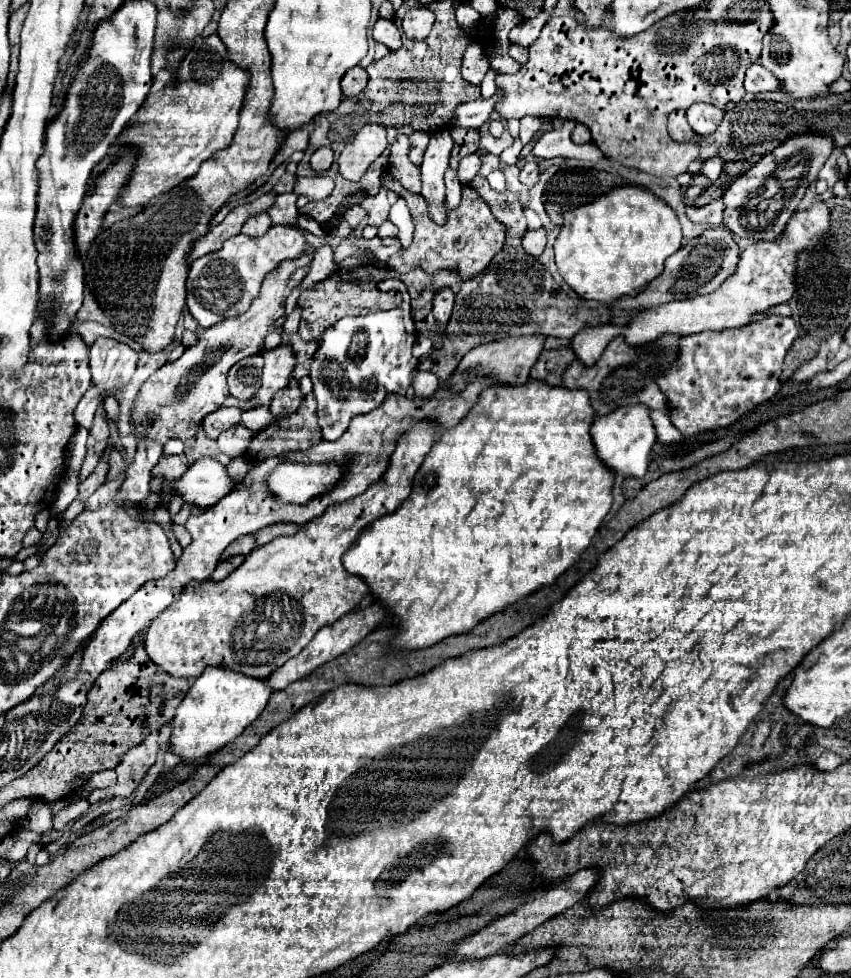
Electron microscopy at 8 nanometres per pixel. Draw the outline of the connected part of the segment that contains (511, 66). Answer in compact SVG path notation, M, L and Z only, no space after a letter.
M494 54L494 56L492 56L490 66L492 66L492 70L496 70L496 72L508 72L508 74L518 72L518 68L520 68L520 64L518 64L514 58L510 58L510 56L500 56L500 54Z

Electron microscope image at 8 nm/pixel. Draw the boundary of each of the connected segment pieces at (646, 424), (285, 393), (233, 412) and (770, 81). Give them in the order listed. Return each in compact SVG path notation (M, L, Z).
M622 406L602 418L594 418L592 424L592 444L596 448L598 460L614 472L614 476L642 478L648 470L650 450L656 442L656 432L650 420L650 410L646 406Z
M292 378L290 384L272 398L270 412L272 412L276 418L294 414L294 412L300 408L302 398L304 398L304 396L302 396L302 392L300 392L300 388L298 388L298 382Z
M222 406L222 408L218 408L216 412L212 412L204 418L202 428L204 428L208 438L216 440L224 430L228 430L228 428L232 428L240 422L240 414L242 412L238 408L224 408Z
M752 64L746 70L744 78L744 90L746 92L770 92L780 90L780 82L774 78L772 72L768 72L762 64Z

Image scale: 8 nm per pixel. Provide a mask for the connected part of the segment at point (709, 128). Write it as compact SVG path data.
M692 104L686 110L688 124L694 128L694 132L698 132L702 136L712 134L718 128L718 124L722 122L722 116L724 116L724 112L710 104Z

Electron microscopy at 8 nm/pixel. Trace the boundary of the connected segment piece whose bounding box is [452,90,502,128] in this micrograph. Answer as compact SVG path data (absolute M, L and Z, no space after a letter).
M498 90L490 100L466 100L462 104L456 106L454 110L454 118L452 118L452 126L456 128L480 128L490 112L494 110L494 102L498 102L502 98L502 92Z

